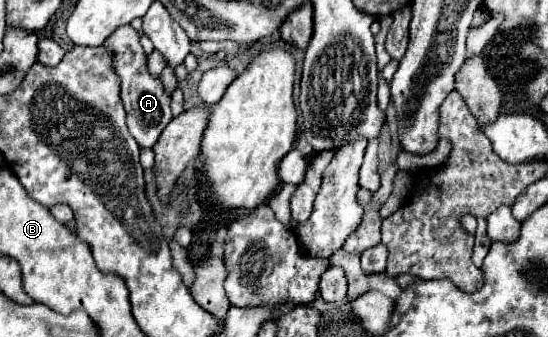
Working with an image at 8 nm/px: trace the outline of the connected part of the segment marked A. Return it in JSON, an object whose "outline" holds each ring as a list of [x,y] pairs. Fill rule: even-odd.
{"outline":[[[130,25],[118,27],[104,41],[102,47],[112,51],[112,57],[114,57],[112,65],[114,65],[118,79],[120,79],[120,99],[124,103],[124,111],[126,111],[126,117],[128,117],[128,129],[130,129],[132,137],[138,141],[140,147],[152,147],[158,141],[164,127],[172,119],[170,93],[164,89],[162,81],[158,77],[150,75],[146,53],[144,53],[142,43],[140,43],[140,35]]]}

